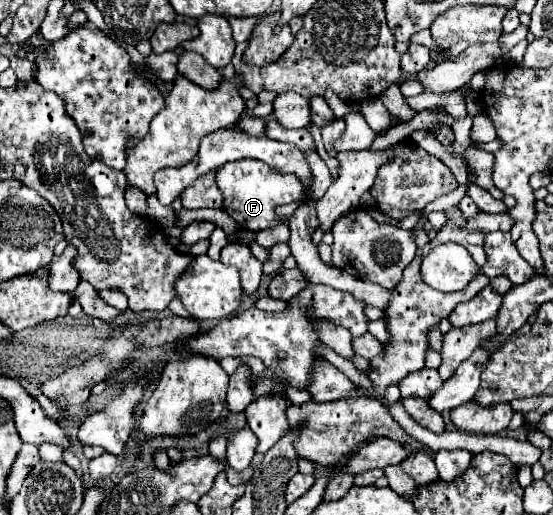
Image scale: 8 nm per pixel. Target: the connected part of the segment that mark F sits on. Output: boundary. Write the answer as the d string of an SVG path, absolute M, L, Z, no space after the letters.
M240 159L240 161L232 161L220 167L216 171L216 185L224 195L222 211L226 211L242 229L250 229L250 231L260 231L260 229L278 225L274 209L278 205L298 201L300 193L304 191L304 187L296 181L294 175L282 175L274 171L270 165L266 165L264 161L256 161L256 159Z

